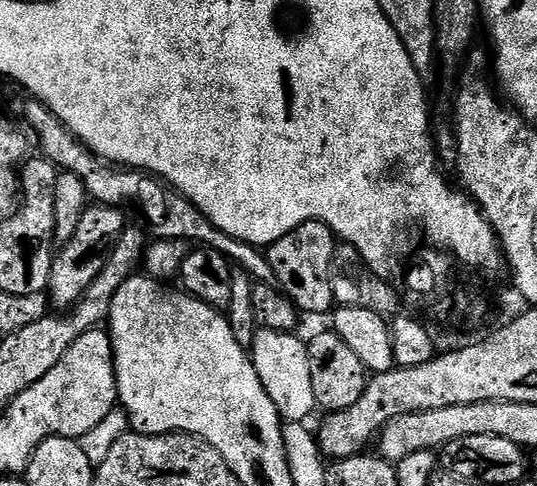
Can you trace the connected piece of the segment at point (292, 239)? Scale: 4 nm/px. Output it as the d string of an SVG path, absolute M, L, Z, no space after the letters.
M310 221L301 223L301 227L289 231L289 235L274 241L266 250L265 256L274 278L279 279L278 284L283 292L295 300L295 305L304 314L330 314L337 305L337 285L333 278L337 273L337 254L340 249L337 235L329 225L323 221Z

